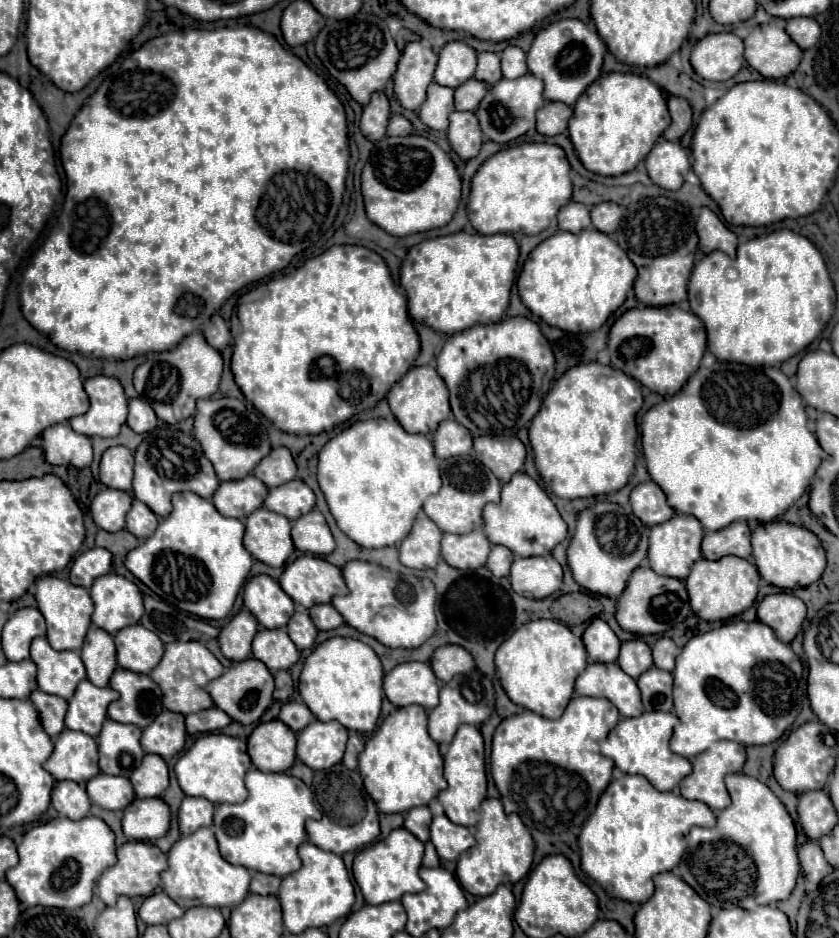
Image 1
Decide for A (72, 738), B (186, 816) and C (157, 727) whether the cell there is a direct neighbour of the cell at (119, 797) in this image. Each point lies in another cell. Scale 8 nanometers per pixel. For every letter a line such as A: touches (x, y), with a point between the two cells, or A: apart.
A: touches (92, 777)
B: apart
C: apart

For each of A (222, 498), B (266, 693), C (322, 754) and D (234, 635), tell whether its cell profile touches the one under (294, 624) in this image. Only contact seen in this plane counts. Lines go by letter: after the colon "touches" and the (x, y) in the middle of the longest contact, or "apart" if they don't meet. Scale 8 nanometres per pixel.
A: apart
B: apart
C: apart
D: apart

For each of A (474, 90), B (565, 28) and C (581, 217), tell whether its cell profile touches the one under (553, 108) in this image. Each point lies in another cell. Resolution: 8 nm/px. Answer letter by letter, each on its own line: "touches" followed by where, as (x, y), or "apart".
A: apart
B: touches (560, 102)
C: apart

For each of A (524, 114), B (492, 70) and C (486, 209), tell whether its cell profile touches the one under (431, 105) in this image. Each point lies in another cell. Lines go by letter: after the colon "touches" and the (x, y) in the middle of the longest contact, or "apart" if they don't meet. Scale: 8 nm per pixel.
A: apart
B: apart
C: apart

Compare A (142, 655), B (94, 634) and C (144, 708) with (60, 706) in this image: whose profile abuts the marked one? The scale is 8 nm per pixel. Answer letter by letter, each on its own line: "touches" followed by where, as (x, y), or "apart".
A: apart
B: apart
C: apart

